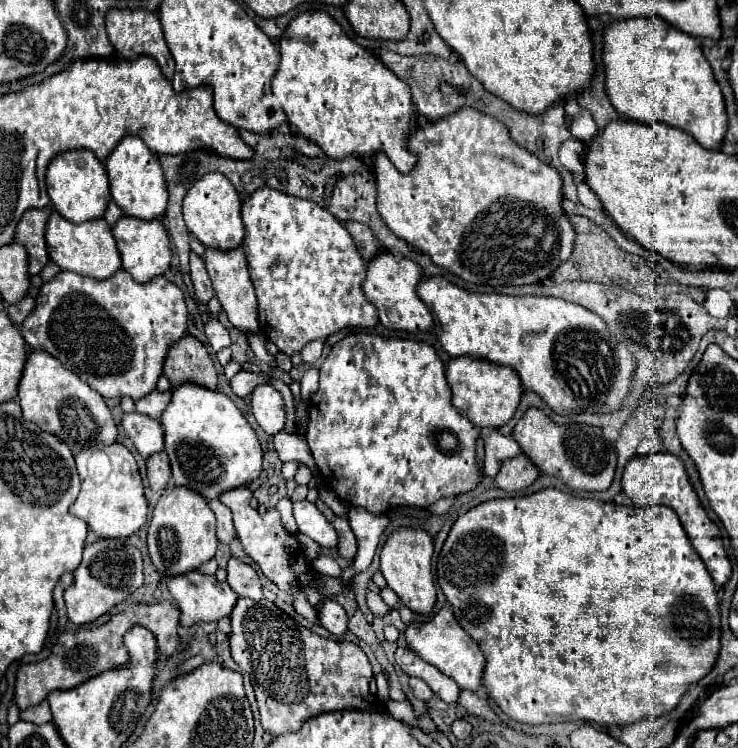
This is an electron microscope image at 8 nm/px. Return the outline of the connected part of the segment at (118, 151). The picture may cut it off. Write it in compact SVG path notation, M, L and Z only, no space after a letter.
M124 137L116 149L104 161L108 181L110 181L110 197L124 211L124 215L136 219L160 219L168 205L168 191L164 185L164 175L158 163L158 157L148 151L144 141L136 137Z

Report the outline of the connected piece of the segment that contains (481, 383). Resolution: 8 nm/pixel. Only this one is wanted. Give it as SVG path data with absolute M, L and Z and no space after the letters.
M468 355L456 357L446 367L446 379L452 389L452 405L476 427L506 425L520 403L522 383L516 371L512 371L512 367L504 367L498 363L488 363L488 359L476 359Z

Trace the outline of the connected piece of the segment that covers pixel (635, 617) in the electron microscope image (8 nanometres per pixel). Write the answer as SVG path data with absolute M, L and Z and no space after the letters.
M546 487L538 493L524 497L492 499L472 507L456 519L438 555L436 577L448 603L452 605L458 623L478 643L486 657L482 673L484 689L510 719L524 725L592 721L602 727L620 727L630 725L642 717L660 717L678 705L690 683L700 681L712 669L720 651L720 613L716 585L706 571L702 559L690 545L690 539L682 529L678 515L666 505L614 505L594 499L572 497L554 487Z

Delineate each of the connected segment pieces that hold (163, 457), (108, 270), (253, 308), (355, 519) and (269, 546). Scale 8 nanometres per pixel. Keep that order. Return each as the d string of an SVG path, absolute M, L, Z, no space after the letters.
M158 451L156 455L150 455L146 461L146 469L148 469L148 481L150 487L154 491L162 491L170 485L170 463L168 463L168 455L164 451Z
M52 211L52 215L48 217L48 227L46 227L46 243L48 243L50 261L66 271L74 271L74 273L96 277L96 279L108 279L122 267L116 241L112 237L110 225L104 219L72 223L64 219L60 213Z
M240 247L228 249L228 251L206 249L204 263L206 263L206 271L212 279L212 287L216 291L216 297L222 303L222 309L226 311L230 323L238 329L256 331L258 329L258 303L256 303L254 287L252 287L252 281L250 281L250 275L248 275L244 251Z
M350 507L348 521L358 545L355 559L342 573L342 581L349 586L356 574L370 567L374 551L380 541L380 535L388 525L388 515L386 513L370 513L364 507Z
M238 487L236 491L224 491L224 495L220 495L220 501L224 505L230 507L230 511L234 513L234 527L238 533L238 539L244 545L244 551L256 561L256 565L262 569L262 573L274 581L278 585L278 589L290 593L294 589L302 589L308 597L308 601L316 607L322 599L312 583L310 583L310 567L306 563L306 559L302 557L302 549L298 545L298 541L282 527L280 515L276 509L266 511L266 513L258 513L250 507L252 501L252 493L248 487Z

